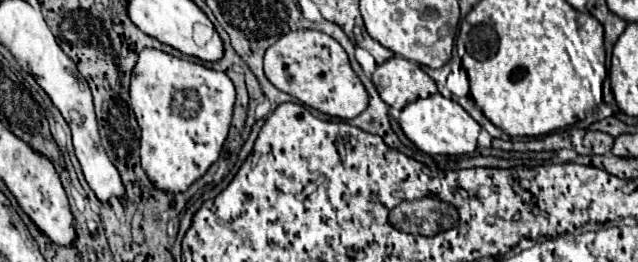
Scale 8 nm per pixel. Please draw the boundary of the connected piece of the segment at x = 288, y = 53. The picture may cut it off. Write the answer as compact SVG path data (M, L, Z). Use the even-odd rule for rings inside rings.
M296 30L282 36L266 50L264 74L278 90L334 118L352 120L368 108L368 92L352 70L348 54L332 36L320 30Z

